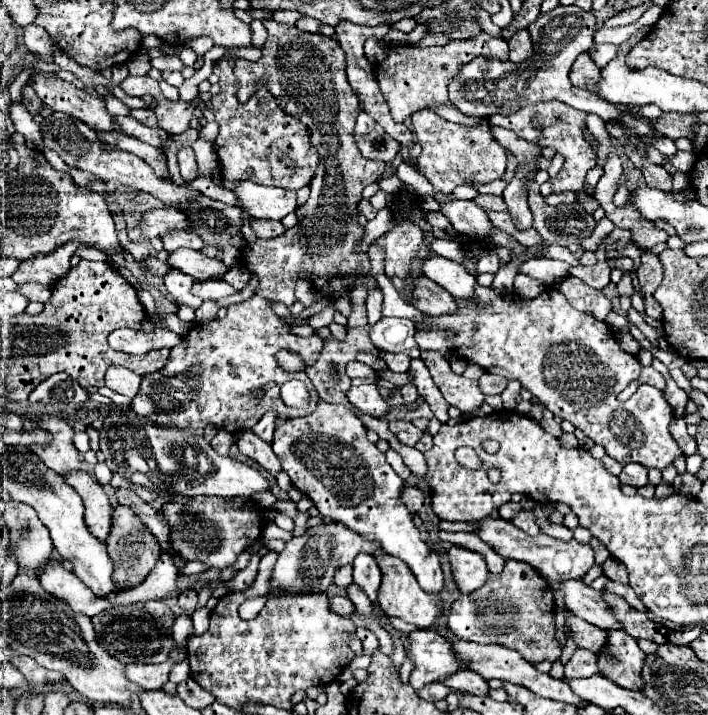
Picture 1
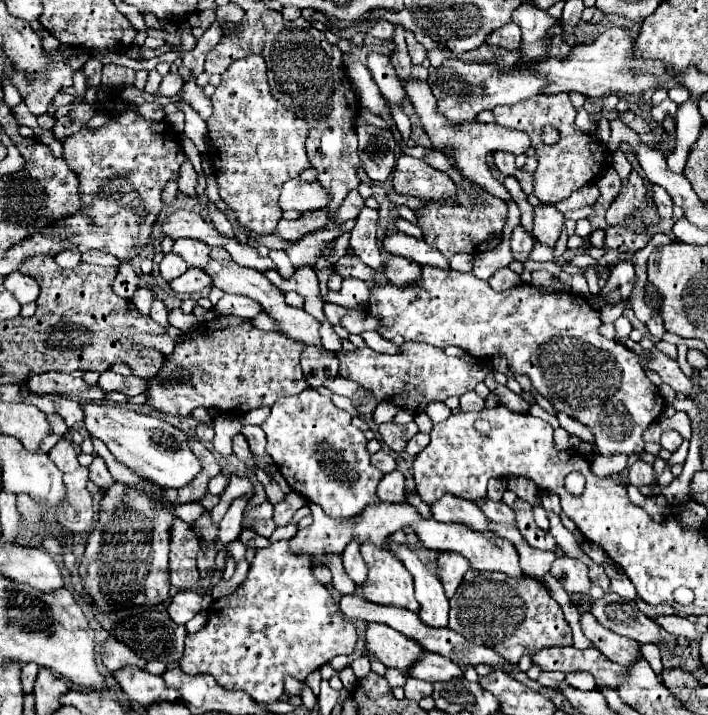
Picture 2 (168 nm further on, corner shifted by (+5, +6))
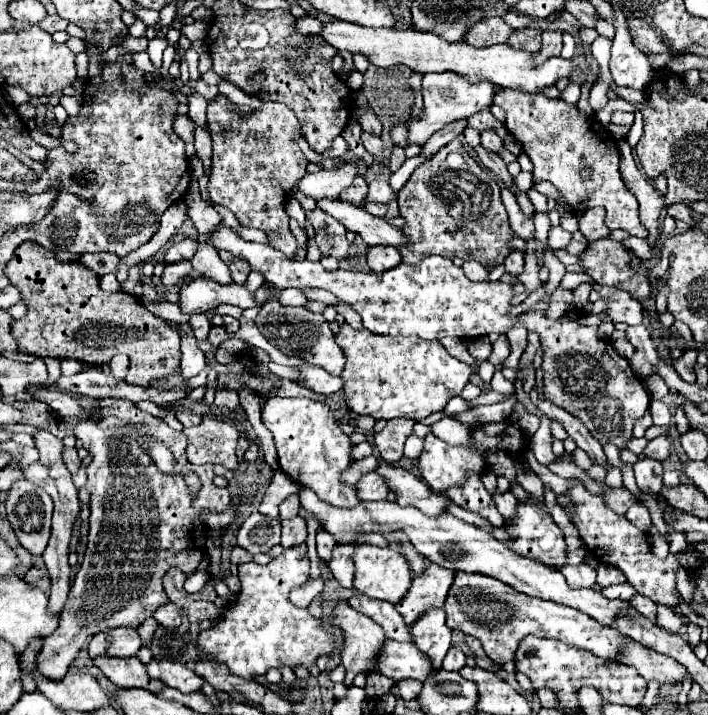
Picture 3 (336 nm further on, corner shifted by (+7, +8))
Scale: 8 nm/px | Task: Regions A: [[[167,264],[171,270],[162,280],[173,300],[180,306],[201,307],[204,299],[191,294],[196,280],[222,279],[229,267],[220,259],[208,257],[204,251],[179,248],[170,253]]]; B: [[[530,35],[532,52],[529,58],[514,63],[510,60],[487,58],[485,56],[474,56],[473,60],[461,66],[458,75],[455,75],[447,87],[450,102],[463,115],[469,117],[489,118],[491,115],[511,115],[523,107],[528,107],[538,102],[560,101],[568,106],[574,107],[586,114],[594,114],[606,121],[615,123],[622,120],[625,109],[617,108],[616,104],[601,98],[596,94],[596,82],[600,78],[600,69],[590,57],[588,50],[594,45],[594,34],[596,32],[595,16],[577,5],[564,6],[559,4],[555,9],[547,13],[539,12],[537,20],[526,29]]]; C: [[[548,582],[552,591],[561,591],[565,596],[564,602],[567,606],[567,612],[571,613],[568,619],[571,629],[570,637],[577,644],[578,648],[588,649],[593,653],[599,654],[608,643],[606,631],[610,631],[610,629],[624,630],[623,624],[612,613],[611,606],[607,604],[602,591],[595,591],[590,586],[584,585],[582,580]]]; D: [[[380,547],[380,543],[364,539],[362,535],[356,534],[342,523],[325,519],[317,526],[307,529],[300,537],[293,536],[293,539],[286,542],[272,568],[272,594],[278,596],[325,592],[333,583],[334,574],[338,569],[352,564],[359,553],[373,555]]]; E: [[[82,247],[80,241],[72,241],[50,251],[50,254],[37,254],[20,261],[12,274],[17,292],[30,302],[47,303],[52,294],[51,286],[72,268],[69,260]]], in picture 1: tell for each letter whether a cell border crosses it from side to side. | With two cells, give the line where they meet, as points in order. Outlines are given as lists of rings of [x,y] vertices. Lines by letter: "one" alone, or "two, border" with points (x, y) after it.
A: two, border (171, 268), (178, 268), (195, 280)
B: two, border (587, 52), (582, 52), (572, 62), (568, 77), (577, 86), (593, 91)
C: two, border (571, 614), (575, 614), (605, 631)
D: one
E: two, border (17, 284), (36, 281), (50, 286)

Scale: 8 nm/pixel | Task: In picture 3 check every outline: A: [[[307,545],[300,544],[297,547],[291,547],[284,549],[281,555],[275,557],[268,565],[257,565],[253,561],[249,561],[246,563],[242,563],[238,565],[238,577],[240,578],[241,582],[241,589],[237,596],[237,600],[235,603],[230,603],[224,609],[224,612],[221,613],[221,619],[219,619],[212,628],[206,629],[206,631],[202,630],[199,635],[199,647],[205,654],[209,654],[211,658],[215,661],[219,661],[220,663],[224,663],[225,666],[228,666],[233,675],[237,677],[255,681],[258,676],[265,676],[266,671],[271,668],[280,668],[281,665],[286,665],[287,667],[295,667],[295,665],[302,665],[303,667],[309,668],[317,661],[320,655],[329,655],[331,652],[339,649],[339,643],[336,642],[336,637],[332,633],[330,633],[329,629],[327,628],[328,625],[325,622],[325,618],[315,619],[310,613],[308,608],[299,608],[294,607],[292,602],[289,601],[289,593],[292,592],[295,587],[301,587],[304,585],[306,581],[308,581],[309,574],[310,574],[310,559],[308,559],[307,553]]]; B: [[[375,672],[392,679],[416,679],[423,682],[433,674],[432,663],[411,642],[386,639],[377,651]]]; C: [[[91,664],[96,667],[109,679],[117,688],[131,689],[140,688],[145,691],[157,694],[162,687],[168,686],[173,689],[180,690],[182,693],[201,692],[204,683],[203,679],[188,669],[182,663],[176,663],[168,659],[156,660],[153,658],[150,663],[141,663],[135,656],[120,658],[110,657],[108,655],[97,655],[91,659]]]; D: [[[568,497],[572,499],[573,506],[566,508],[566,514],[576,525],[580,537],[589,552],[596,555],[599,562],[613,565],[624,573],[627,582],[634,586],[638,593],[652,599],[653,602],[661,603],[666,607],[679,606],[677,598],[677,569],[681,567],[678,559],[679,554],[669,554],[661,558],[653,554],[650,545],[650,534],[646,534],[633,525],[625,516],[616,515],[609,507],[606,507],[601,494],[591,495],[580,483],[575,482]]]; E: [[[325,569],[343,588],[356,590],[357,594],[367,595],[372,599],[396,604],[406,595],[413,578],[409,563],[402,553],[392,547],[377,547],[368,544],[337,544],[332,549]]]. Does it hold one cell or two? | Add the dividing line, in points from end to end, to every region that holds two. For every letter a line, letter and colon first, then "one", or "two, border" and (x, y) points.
A: one
B: one
C: two, border (146, 664), (145, 671), (147, 674), (159, 680), (164, 686)
D: one
E: two, border (355, 545), (350, 556), (354, 568), (353, 586)

